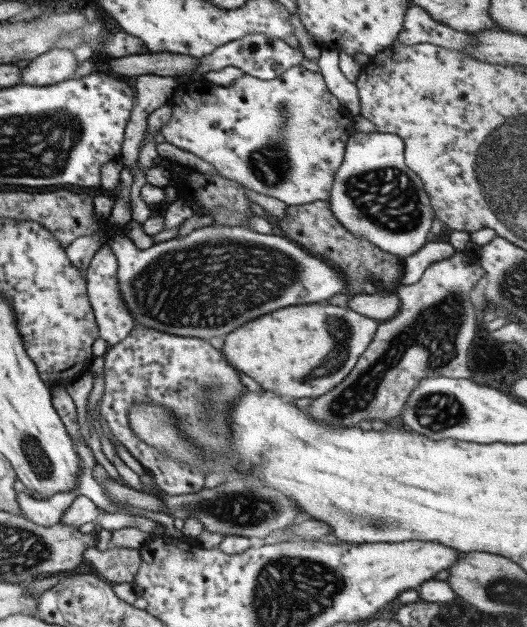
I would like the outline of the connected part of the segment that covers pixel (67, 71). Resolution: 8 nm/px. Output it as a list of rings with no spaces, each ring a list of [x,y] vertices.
[[[54,46],[22,69],[22,83],[32,86],[55,85],[74,77],[74,72],[78,68],[72,50]]]

